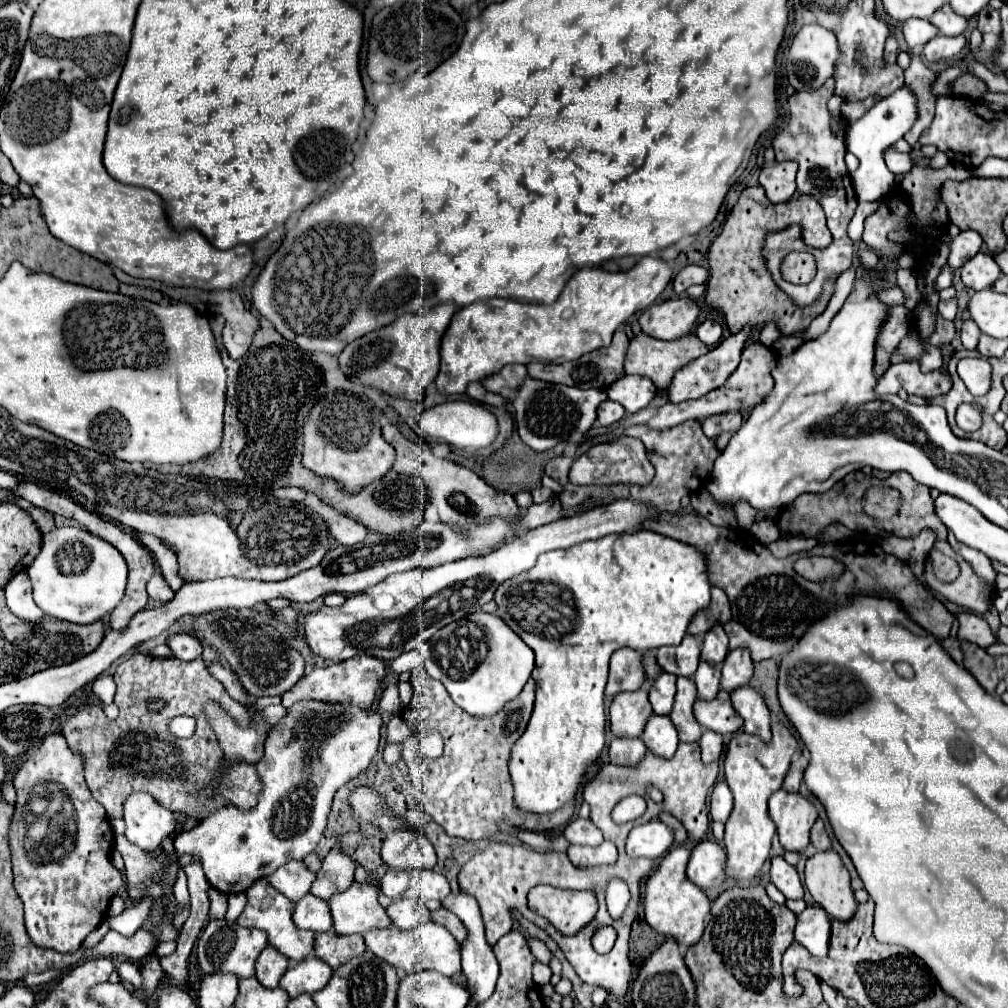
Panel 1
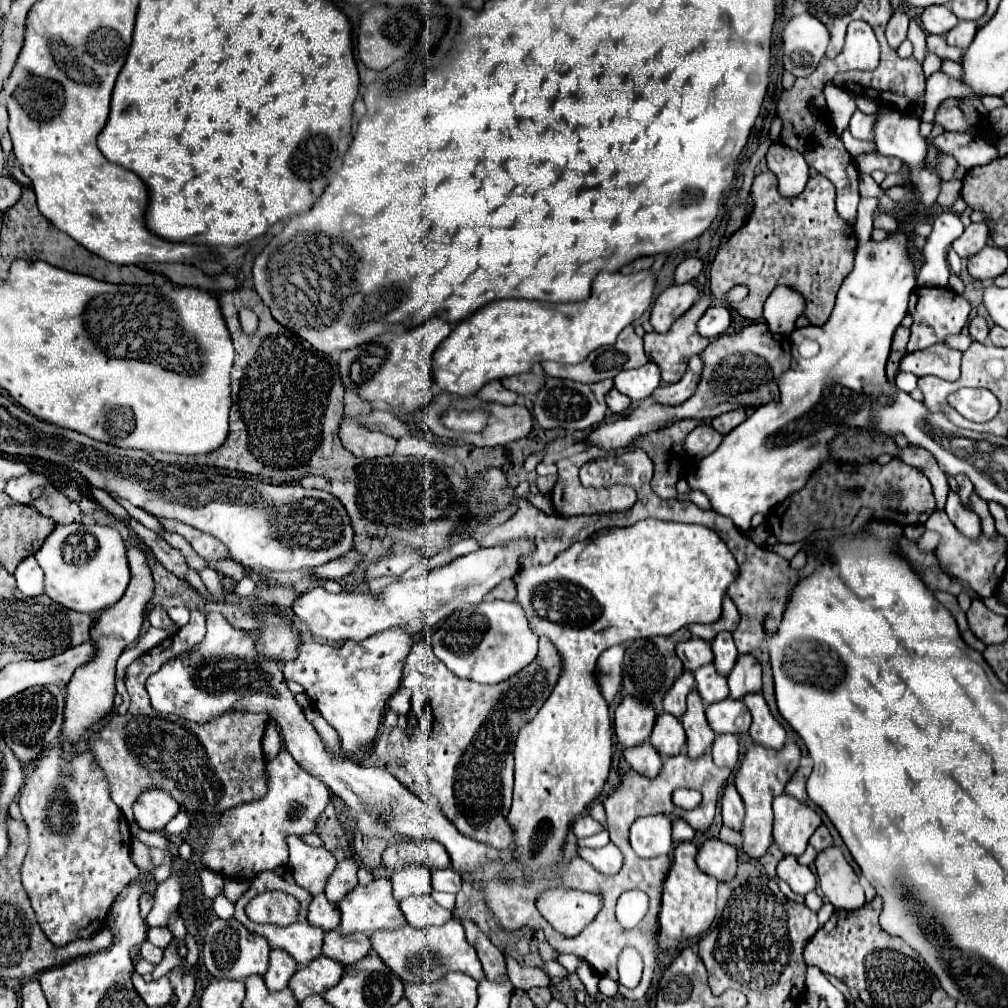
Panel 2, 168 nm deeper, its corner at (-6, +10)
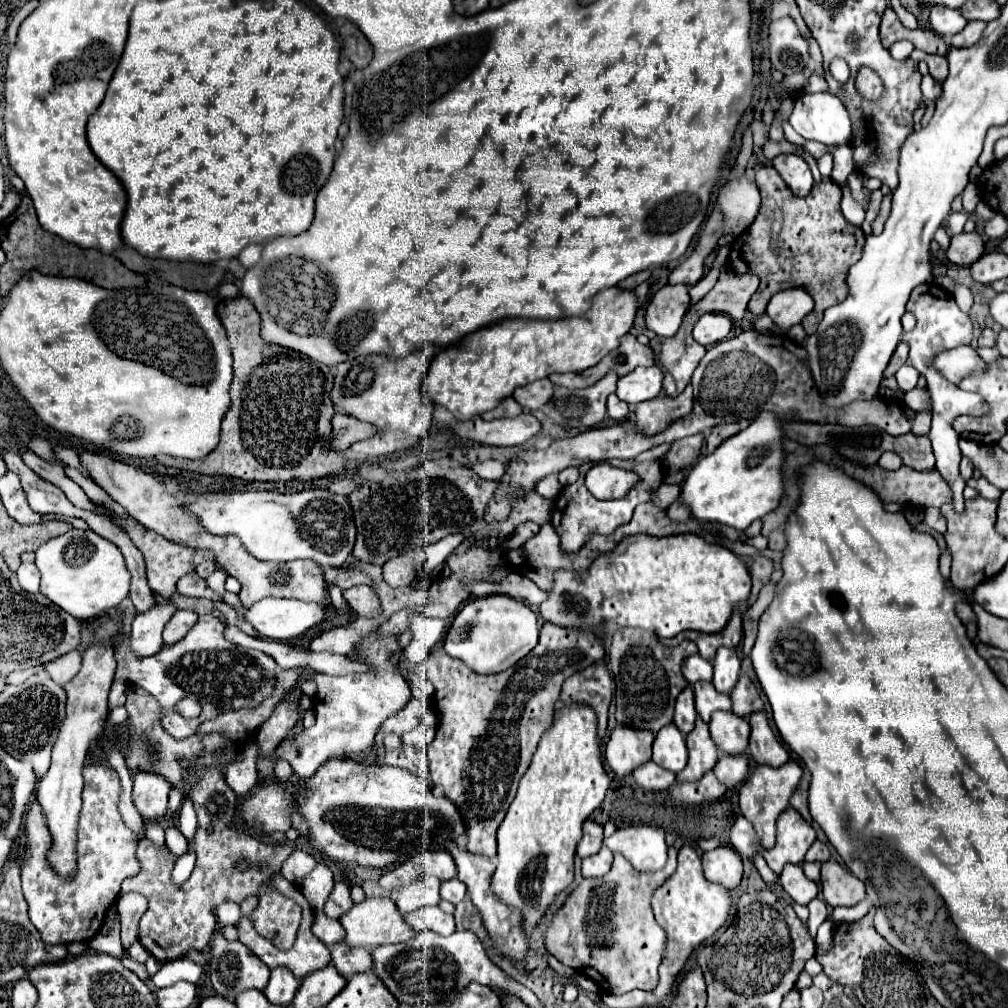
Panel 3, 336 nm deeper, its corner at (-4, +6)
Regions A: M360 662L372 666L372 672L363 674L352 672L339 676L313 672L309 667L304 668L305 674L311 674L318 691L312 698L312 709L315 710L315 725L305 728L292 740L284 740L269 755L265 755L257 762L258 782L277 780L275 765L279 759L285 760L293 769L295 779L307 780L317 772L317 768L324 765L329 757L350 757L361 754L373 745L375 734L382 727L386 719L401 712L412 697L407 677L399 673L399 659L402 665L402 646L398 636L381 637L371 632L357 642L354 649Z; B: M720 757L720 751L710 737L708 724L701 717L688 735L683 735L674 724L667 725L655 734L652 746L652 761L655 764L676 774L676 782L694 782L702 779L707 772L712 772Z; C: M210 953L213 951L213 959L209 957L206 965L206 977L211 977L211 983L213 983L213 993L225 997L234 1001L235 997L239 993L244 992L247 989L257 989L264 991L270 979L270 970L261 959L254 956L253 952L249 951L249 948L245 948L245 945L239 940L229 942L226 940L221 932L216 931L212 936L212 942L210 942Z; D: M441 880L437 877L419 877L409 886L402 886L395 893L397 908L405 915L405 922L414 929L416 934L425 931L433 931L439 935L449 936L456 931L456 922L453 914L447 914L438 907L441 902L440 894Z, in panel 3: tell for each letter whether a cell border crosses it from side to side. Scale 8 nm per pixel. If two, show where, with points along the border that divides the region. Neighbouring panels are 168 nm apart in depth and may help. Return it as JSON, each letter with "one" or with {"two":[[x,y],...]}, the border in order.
{"A":"one","B":{"two":[[686,735],[686,765],[676,774]]},"C":"one","D":{"two":[[437,906],[422,906],[405,915]]}}

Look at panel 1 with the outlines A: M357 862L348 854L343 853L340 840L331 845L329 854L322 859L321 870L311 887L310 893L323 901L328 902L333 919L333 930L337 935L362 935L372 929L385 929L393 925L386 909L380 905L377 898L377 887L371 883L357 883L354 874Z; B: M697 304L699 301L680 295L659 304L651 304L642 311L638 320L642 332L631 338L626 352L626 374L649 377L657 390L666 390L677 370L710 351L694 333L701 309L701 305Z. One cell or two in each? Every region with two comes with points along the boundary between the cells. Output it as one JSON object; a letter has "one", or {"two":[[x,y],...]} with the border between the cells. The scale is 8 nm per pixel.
{"A":{"two":[[354,882],[344,890],[335,893],[327,901]]},"B":{"two":[[642,332],[648,336],[663,340],[673,340],[693,332]]}}

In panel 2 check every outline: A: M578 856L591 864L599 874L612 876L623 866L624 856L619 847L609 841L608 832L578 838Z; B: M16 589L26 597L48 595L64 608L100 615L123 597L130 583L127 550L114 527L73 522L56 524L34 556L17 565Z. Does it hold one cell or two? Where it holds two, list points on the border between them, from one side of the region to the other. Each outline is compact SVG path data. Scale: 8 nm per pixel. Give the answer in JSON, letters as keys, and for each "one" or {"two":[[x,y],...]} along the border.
{"A":{"two":[[608,840],[599,847],[585,846],[578,848]]},"B":{"two":[[34,555],[34,559],[43,572],[44,593]]}}

